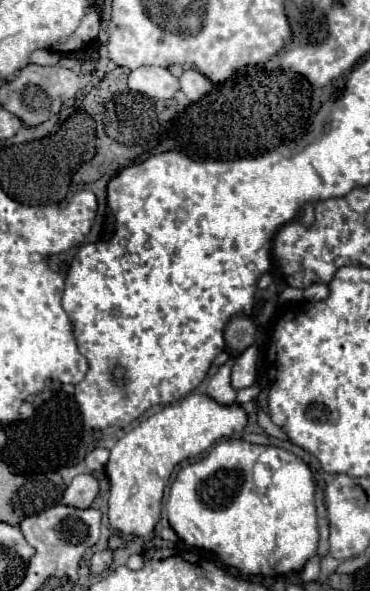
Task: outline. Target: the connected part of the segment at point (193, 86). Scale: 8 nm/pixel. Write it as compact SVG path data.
M188 69L180 77L180 89L192 103L200 101L210 91L210 87L212 87L212 83L196 69Z

